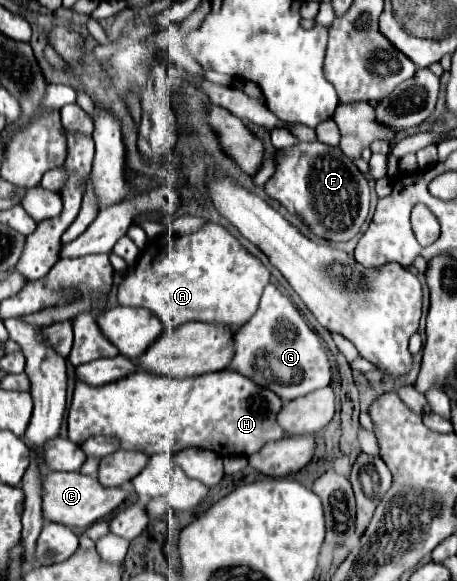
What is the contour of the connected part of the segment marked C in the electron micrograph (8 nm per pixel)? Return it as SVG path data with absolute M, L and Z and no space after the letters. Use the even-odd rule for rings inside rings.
M52 472L44 476L44 496L42 496L42 514L44 520L66 524L72 530L86 530L94 522L106 518L126 500L126 490L106 488L96 478L84 476L80 472Z

